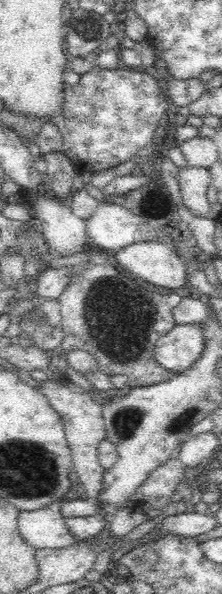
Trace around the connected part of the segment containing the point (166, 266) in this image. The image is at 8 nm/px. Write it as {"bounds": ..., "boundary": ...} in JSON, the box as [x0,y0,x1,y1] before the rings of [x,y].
{"bounds":[114,241,187,290],"boundary":[[[141,241],[114,253],[119,266],[143,282],[163,290],[183,288],[187,282],[186,264],[171,244],[164,241]]]}

